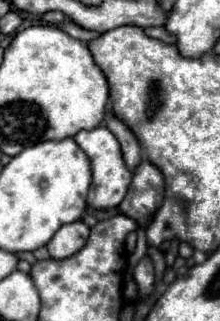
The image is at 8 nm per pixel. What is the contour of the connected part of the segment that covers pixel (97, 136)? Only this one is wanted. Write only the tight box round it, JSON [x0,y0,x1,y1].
[74,125,132,209]

